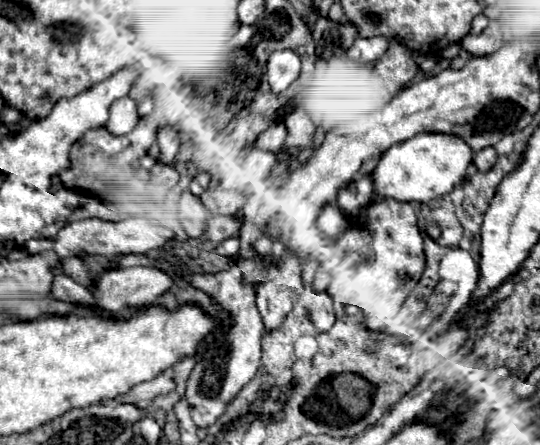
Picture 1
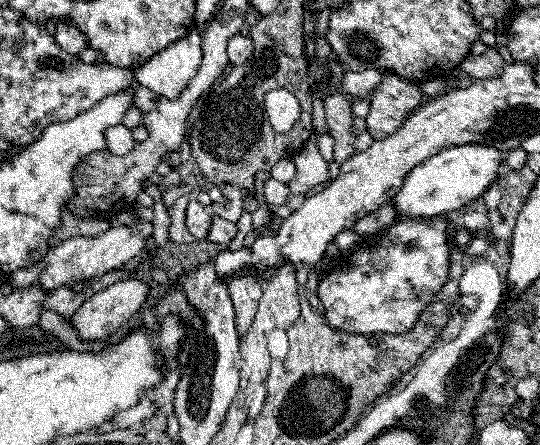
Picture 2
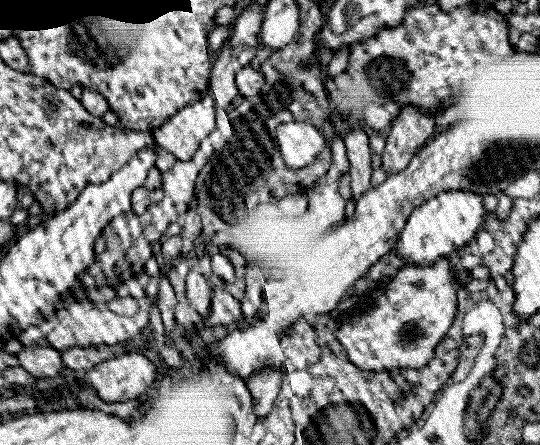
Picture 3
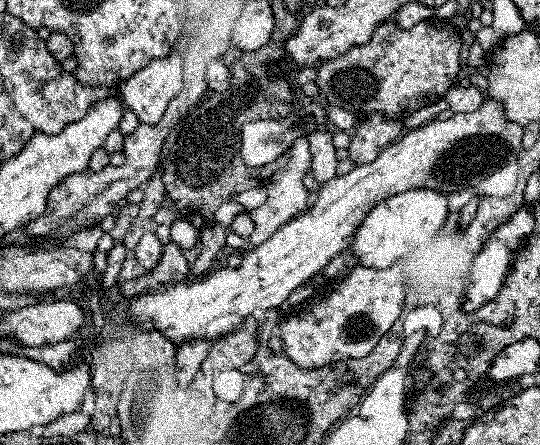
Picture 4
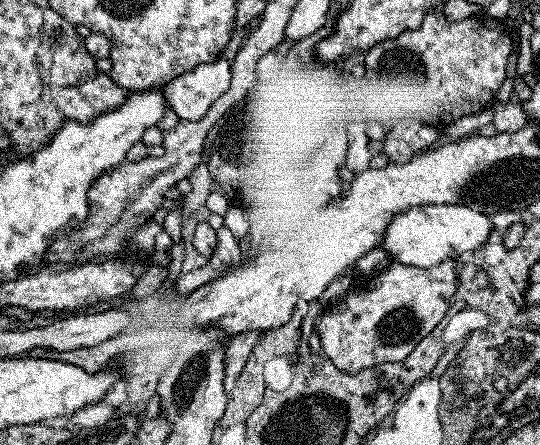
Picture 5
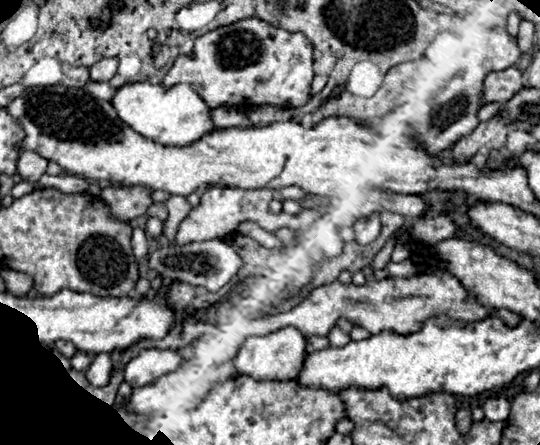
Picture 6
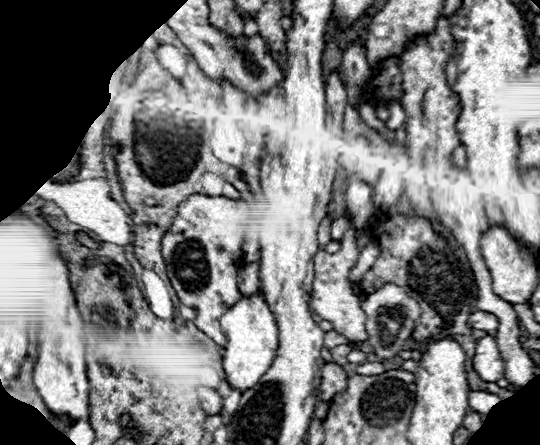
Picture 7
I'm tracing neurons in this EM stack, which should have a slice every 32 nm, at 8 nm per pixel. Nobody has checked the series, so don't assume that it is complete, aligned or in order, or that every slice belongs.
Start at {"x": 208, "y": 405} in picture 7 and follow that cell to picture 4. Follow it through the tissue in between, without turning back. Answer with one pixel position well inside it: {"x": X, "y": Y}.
{"x": 469, "y": 212}

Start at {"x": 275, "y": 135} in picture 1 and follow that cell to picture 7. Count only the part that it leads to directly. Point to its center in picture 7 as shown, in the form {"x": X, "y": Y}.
{"x": 370, "y": 252}

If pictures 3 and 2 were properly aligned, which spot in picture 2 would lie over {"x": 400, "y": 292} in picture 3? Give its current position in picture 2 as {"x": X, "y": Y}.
{"x": 386, "y": 252}

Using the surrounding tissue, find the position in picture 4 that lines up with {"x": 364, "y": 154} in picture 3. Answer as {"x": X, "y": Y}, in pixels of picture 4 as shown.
{"x": 328, "y": 149}

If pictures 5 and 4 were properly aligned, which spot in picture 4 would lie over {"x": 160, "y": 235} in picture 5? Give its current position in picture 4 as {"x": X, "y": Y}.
{"x": 104, "y": 239}

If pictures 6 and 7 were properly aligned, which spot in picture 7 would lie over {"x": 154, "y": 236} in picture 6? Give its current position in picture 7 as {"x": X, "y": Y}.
{"x": 362, "y": 357}

